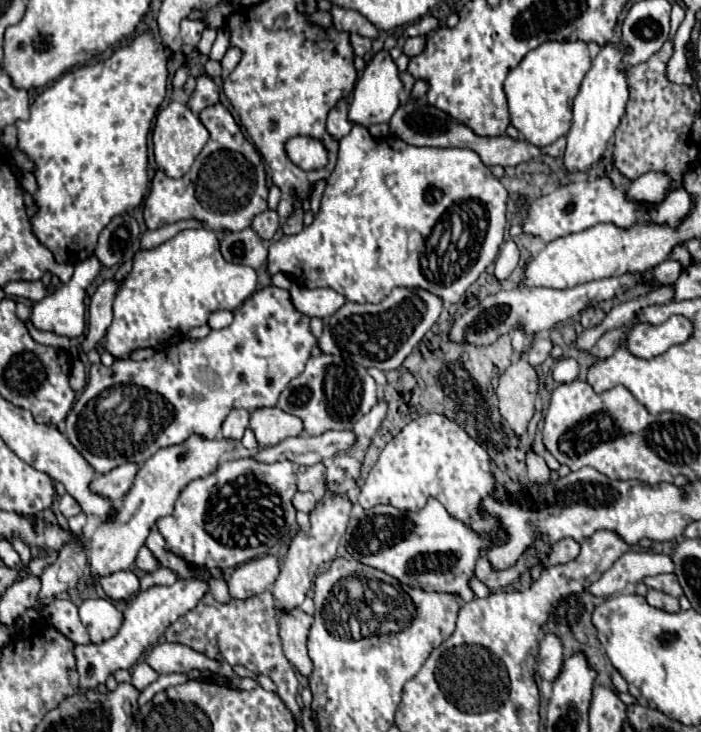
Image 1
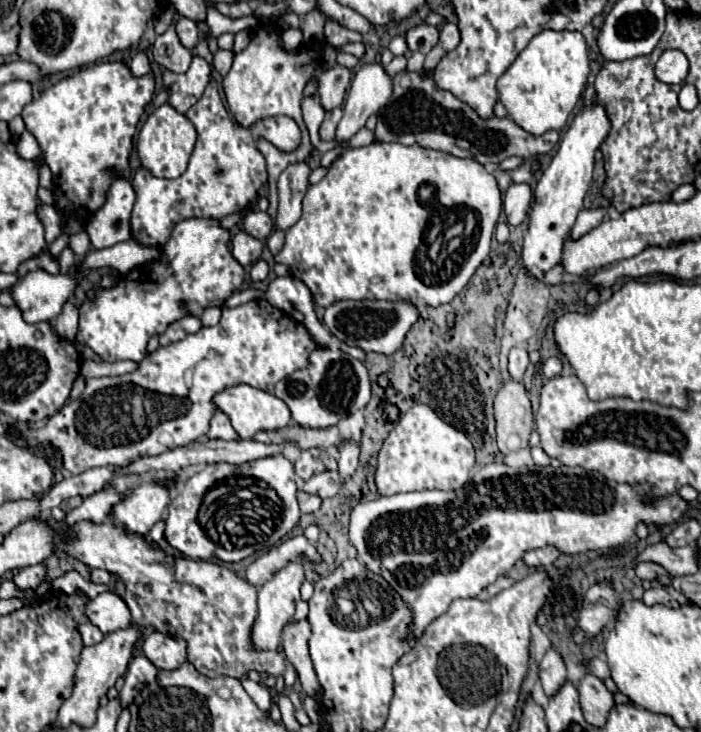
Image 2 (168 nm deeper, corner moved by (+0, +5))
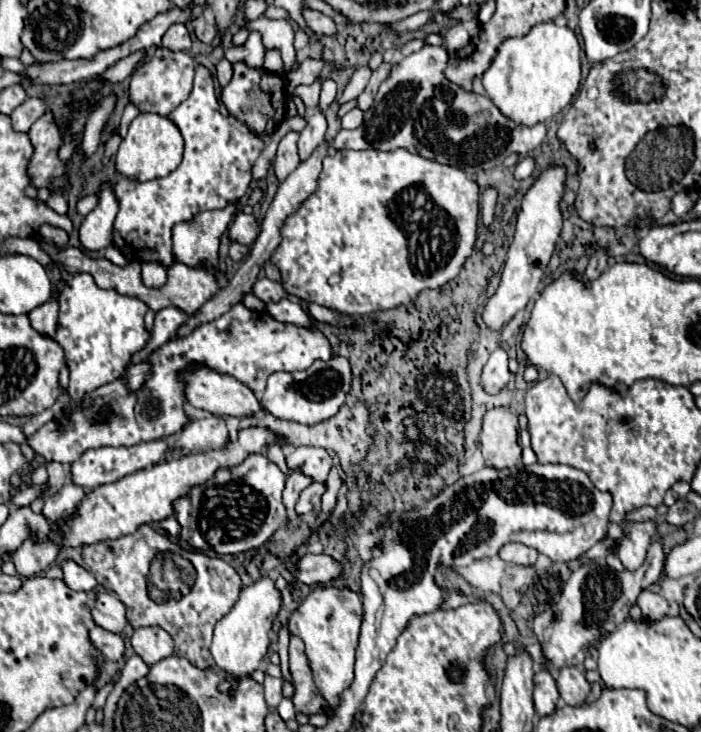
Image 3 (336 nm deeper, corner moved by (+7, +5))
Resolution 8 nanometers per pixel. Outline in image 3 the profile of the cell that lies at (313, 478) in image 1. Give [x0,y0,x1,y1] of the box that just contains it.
[286,446,332,482]

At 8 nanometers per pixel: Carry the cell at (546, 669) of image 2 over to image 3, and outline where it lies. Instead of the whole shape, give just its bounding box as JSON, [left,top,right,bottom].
[534,668,560,716]

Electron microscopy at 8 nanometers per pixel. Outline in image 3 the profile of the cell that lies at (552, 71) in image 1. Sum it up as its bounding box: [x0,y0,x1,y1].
[482,24,580,126]

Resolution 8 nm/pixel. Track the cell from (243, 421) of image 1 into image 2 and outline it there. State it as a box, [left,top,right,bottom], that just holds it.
[207,410,239,440]

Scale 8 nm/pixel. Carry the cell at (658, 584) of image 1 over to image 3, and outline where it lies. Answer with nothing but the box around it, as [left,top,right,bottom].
[616,520,656,570]

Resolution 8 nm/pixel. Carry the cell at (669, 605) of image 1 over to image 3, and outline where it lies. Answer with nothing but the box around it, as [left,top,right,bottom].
[638,590,678,620]

